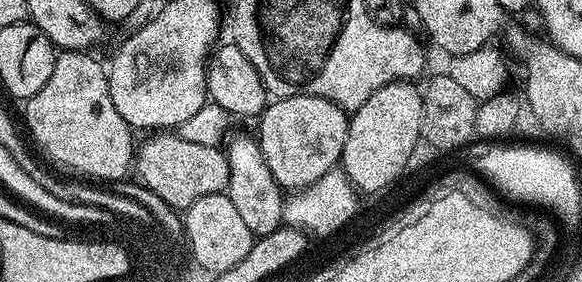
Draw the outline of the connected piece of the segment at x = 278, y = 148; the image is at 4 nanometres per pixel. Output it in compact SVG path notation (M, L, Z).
M311 95L278 97L266 104L259 124L255 136L263 151L263 159L282 190L306 189L338 168L343 143L347 143L349 117L334 101Z

